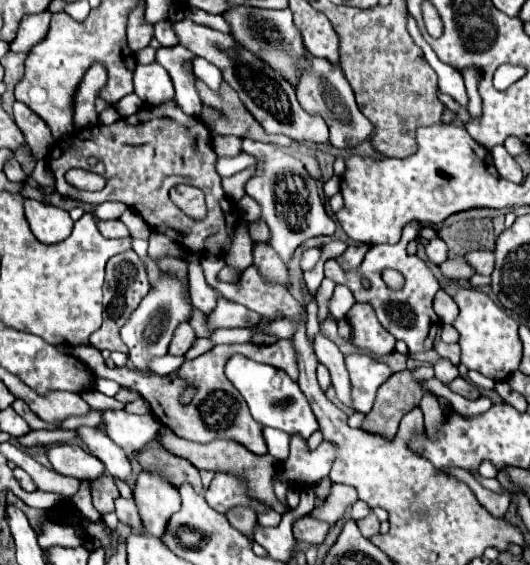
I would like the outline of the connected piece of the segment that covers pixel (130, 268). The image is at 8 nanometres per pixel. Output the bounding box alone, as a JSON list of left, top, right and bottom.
[90,250,150,352]

